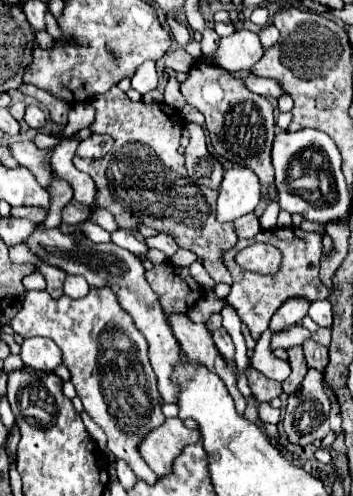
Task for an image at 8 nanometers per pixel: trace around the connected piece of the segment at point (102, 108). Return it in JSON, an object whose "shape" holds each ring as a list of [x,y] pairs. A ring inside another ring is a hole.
{"shape":[[[118,87],[94,95],[90,103],[96,109],[90,131],[106,133],[114,139],[112,153],[98,161],[74,157],[74,167],[88,173],[98,187],[96,203],[108,209],[124,229],[146,225],[160,233],[168,233],[180,247],[194,251],[204,261],[208,275],[216,283],[230,285],[232,275],[224,263],[224,253],[238,243],[238,237],[234,223],[222,225],[216,219],[218,191],[196,185],[186,173],[186,159],[180,153],[182,113],[166,103],[146,105],[142,101],[132,101]],[[190,225],[202,225],[202,229]]]}

